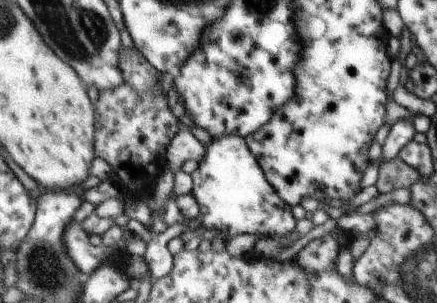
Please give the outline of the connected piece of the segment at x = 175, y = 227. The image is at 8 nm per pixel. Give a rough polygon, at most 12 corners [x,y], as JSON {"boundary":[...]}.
{"boundary":[[187,222],[152,236],[144,259],[153,280],[168,276],[175,265],[168,244],[188,232]]}

